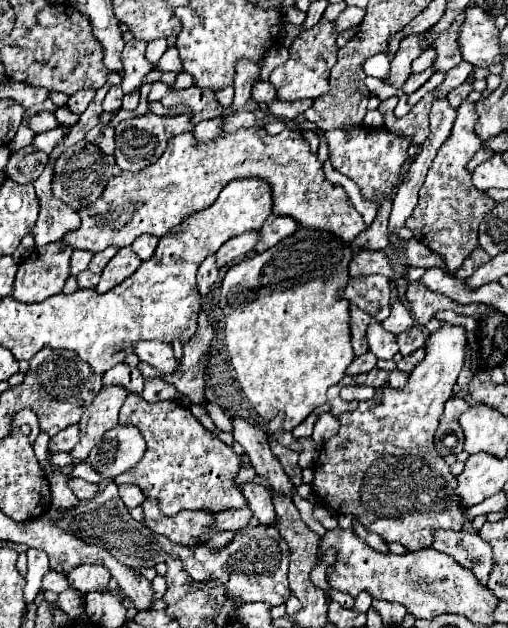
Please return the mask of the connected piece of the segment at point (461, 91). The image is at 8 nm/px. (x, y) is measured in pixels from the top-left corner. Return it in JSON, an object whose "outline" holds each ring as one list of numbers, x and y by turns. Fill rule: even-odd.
{"outline":[[466,80,462,86,458,86,456,90,452,90,450,94,448,94,448,100,450,100,450,104,454,106,454,109,458,109,458,106,462,104,462,100,472,92,474,88,472,88,472,80]]}

